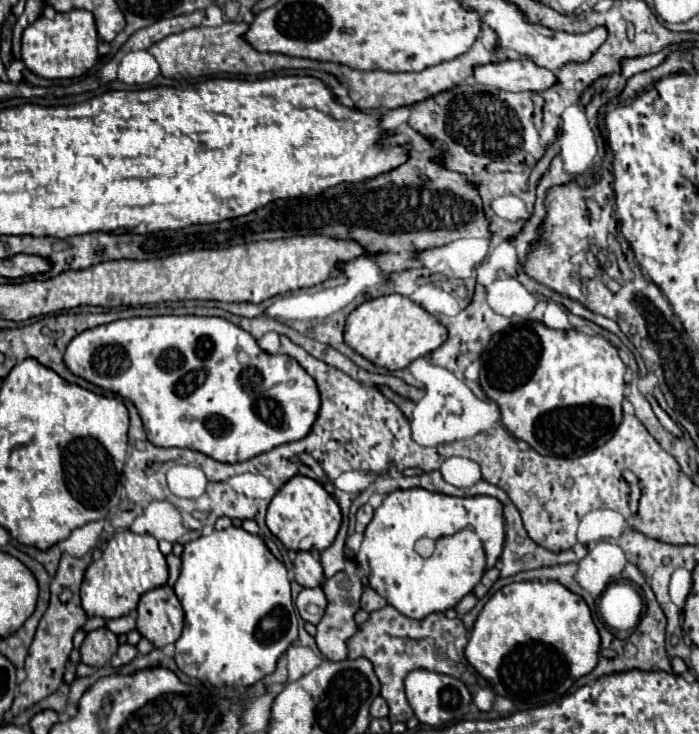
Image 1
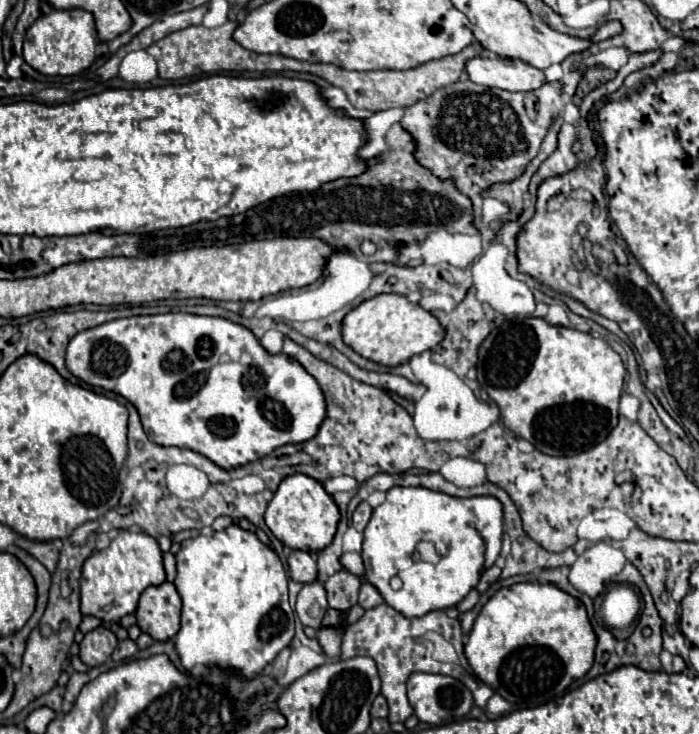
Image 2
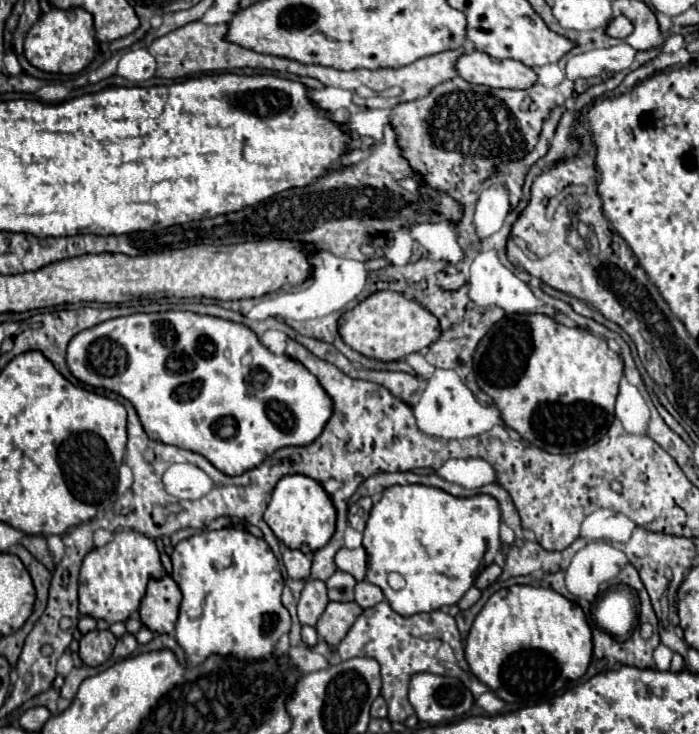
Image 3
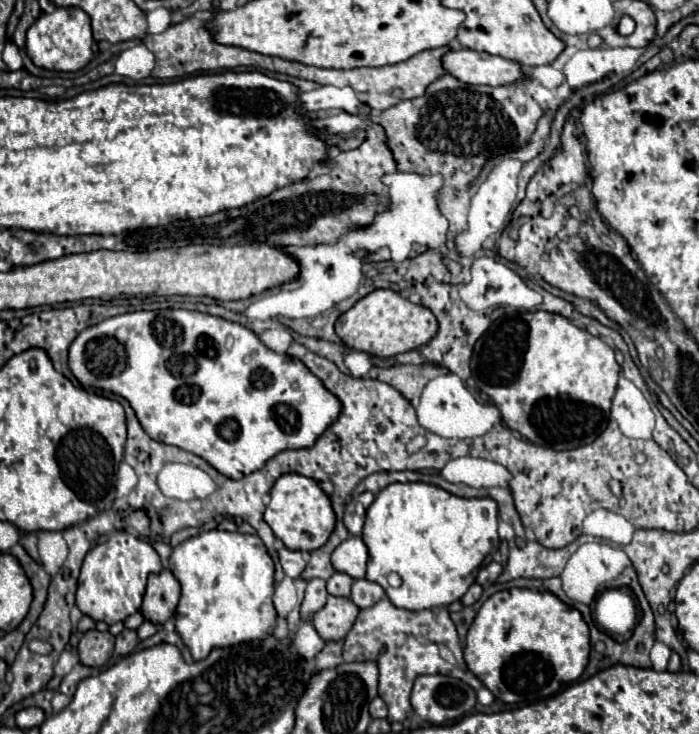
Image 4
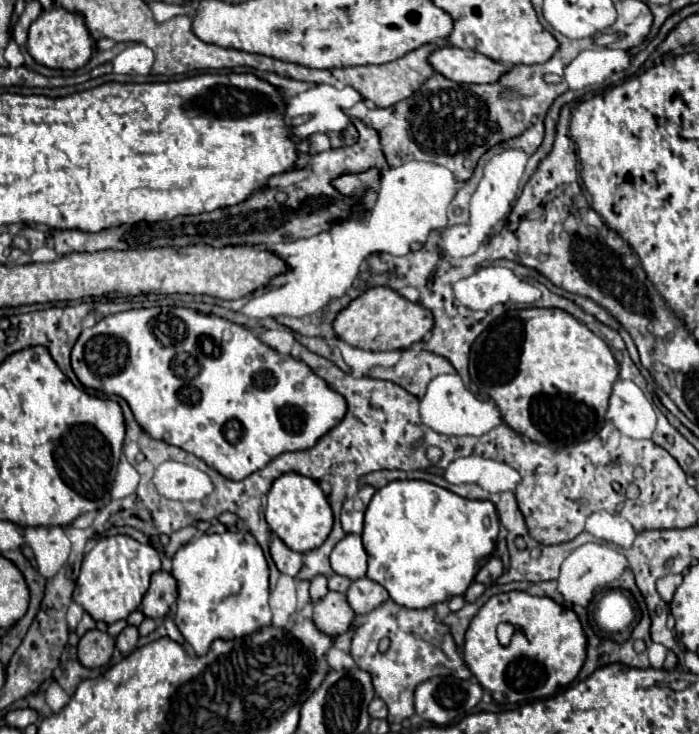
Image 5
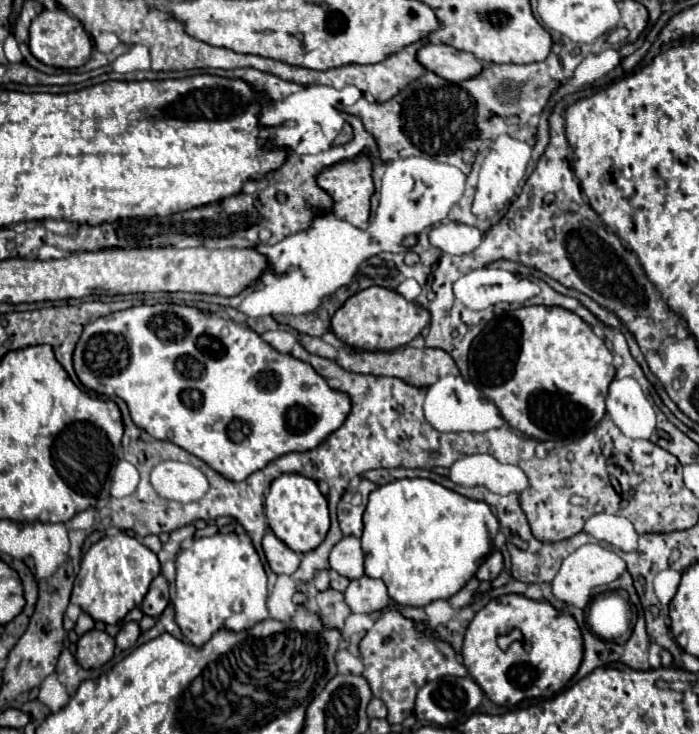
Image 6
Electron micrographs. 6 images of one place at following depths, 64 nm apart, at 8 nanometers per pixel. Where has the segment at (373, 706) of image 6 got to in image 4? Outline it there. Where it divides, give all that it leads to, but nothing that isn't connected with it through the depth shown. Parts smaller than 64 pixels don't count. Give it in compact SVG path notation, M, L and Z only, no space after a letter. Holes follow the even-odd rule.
M380 696L374 698L374 700L370 702L370 716L372 716L372 718L386 718L386 714L388 714L388 708L386 708L384 700L382 700Z

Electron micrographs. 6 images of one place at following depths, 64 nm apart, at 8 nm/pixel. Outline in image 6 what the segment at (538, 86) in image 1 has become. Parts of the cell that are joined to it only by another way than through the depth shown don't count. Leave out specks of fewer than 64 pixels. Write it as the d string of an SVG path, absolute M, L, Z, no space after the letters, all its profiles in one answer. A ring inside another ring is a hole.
M446 44L424 46L418 52L418 62L450 82L462 82L470 80L472 76L480 76L480 68L484 68L484 62L476 60L476 56L470 52L460 52Z

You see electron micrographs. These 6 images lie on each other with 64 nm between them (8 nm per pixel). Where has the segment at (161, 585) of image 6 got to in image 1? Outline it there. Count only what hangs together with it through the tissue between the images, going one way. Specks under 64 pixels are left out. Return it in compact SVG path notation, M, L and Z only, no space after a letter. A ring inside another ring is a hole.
M160 586L144 592L138 604L138 632L154 644L164 648L180 638L184 626L184 612L174 594L174 588Z

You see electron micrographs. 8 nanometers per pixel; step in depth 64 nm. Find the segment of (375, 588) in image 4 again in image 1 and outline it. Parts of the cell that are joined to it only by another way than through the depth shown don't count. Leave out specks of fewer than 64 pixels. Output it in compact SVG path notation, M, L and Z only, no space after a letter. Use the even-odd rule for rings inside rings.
M364 588L362 600L360 600L360 608L362 610L366 610L370 614L370 612L376 612L376 610L380 610L384 606L386 606L386 600L378 592L374 592L372 588Z

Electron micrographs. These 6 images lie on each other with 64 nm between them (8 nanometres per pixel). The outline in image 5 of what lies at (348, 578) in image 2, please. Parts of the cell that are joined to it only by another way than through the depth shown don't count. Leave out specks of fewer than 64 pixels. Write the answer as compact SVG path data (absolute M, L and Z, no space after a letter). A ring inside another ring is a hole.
M332 574L328 578L328 590L334 590L334 592L340 592L340 594L346 594L348 588L350 588L350 578L346 576L340 576L340 574Z

